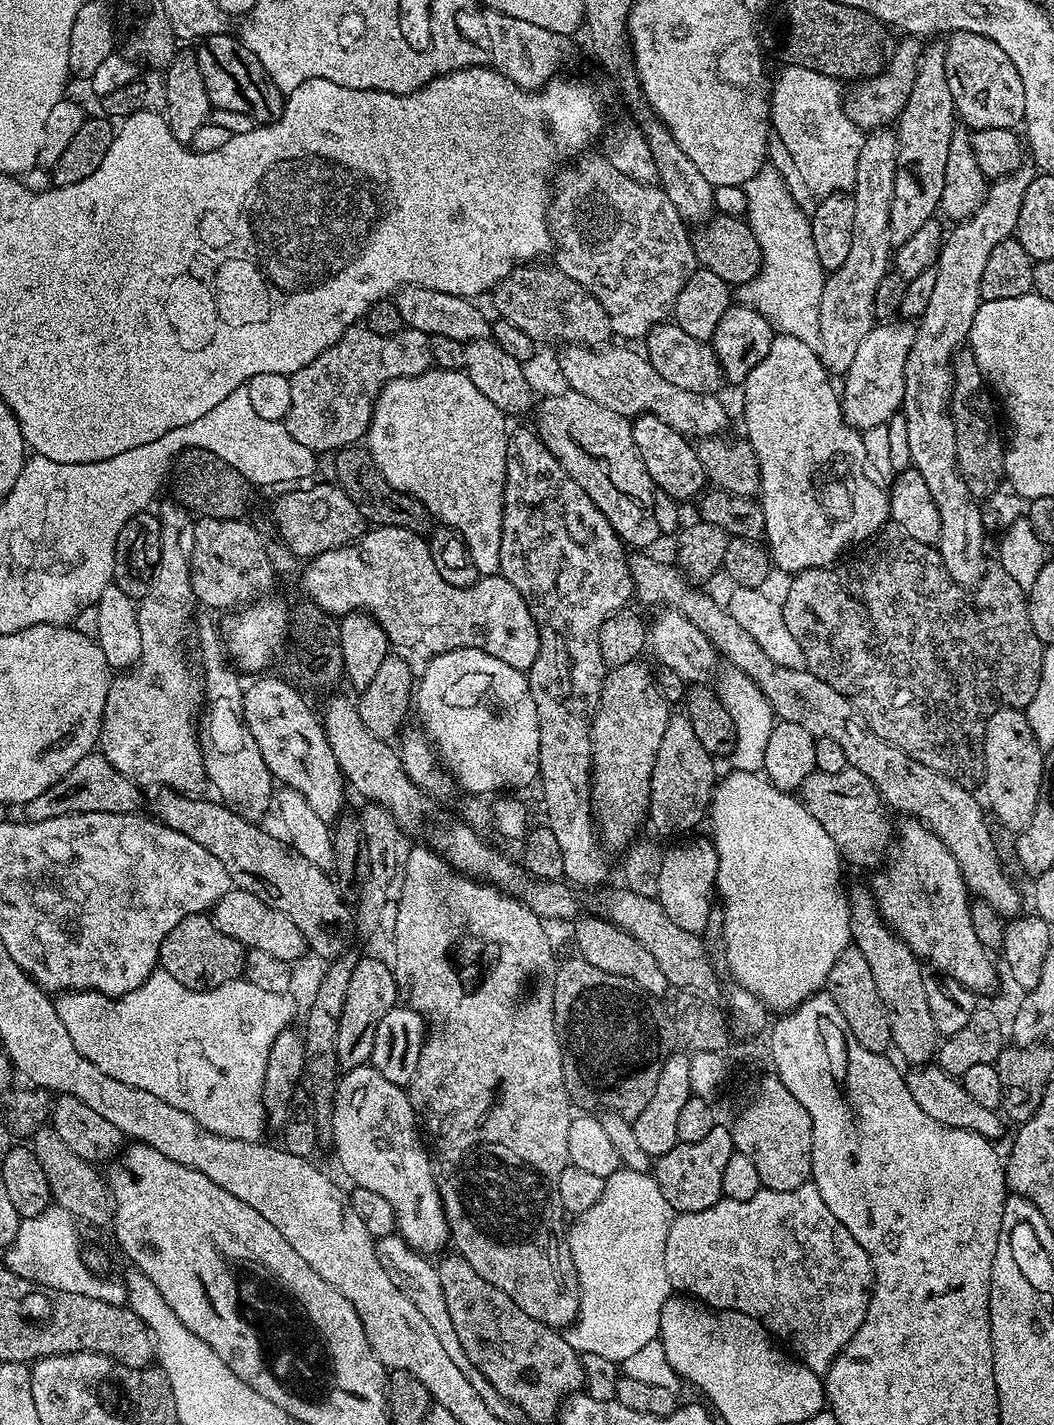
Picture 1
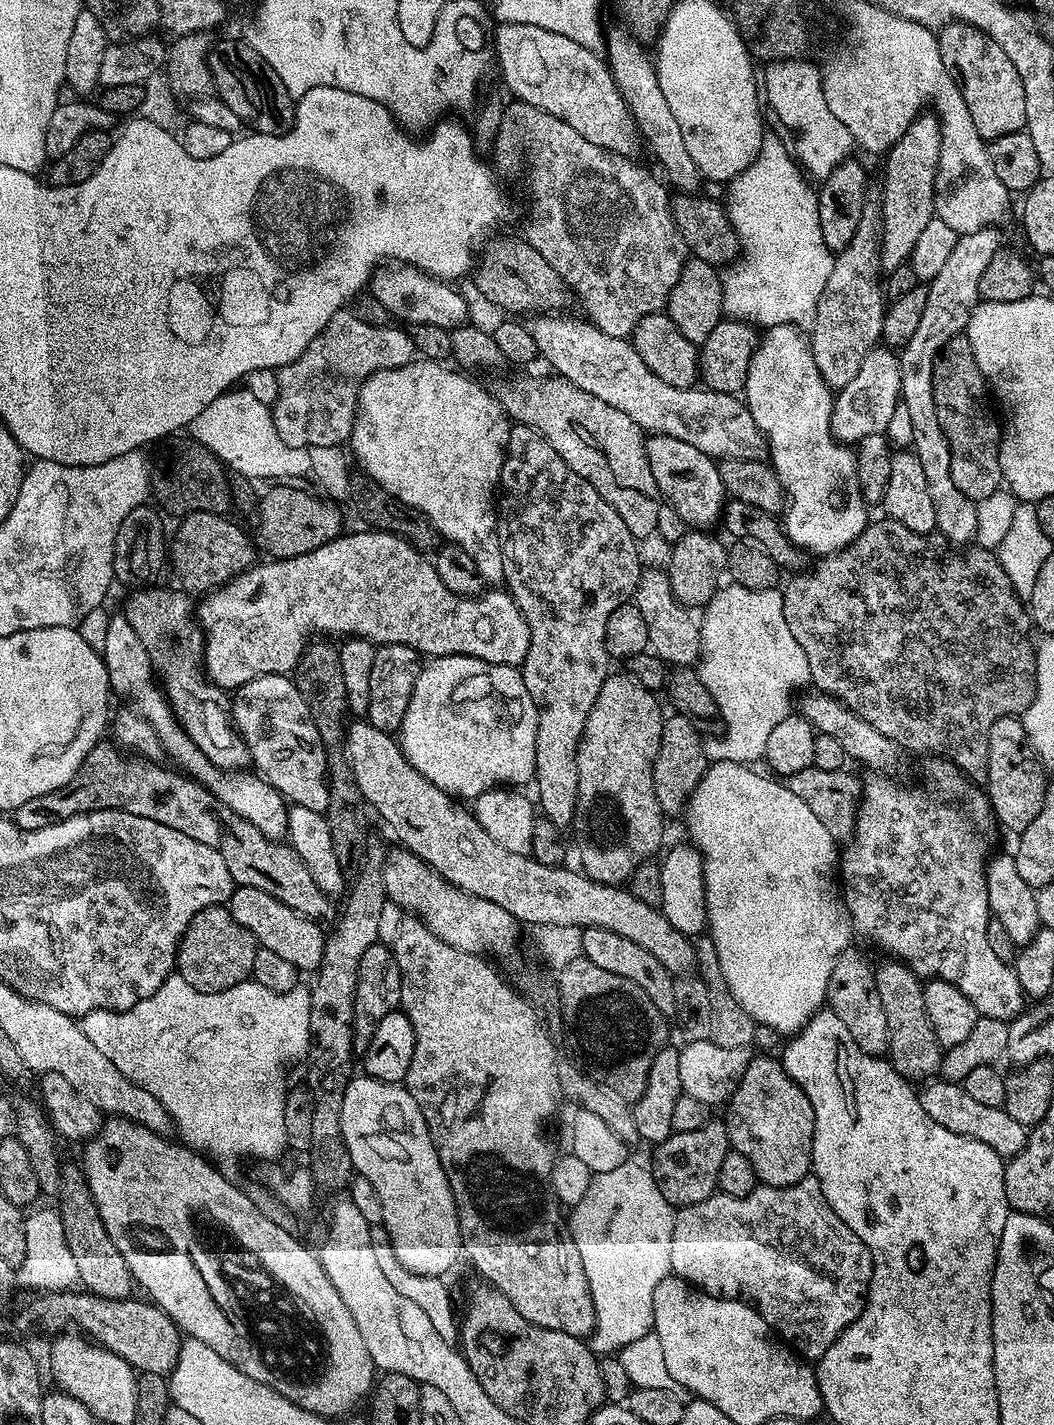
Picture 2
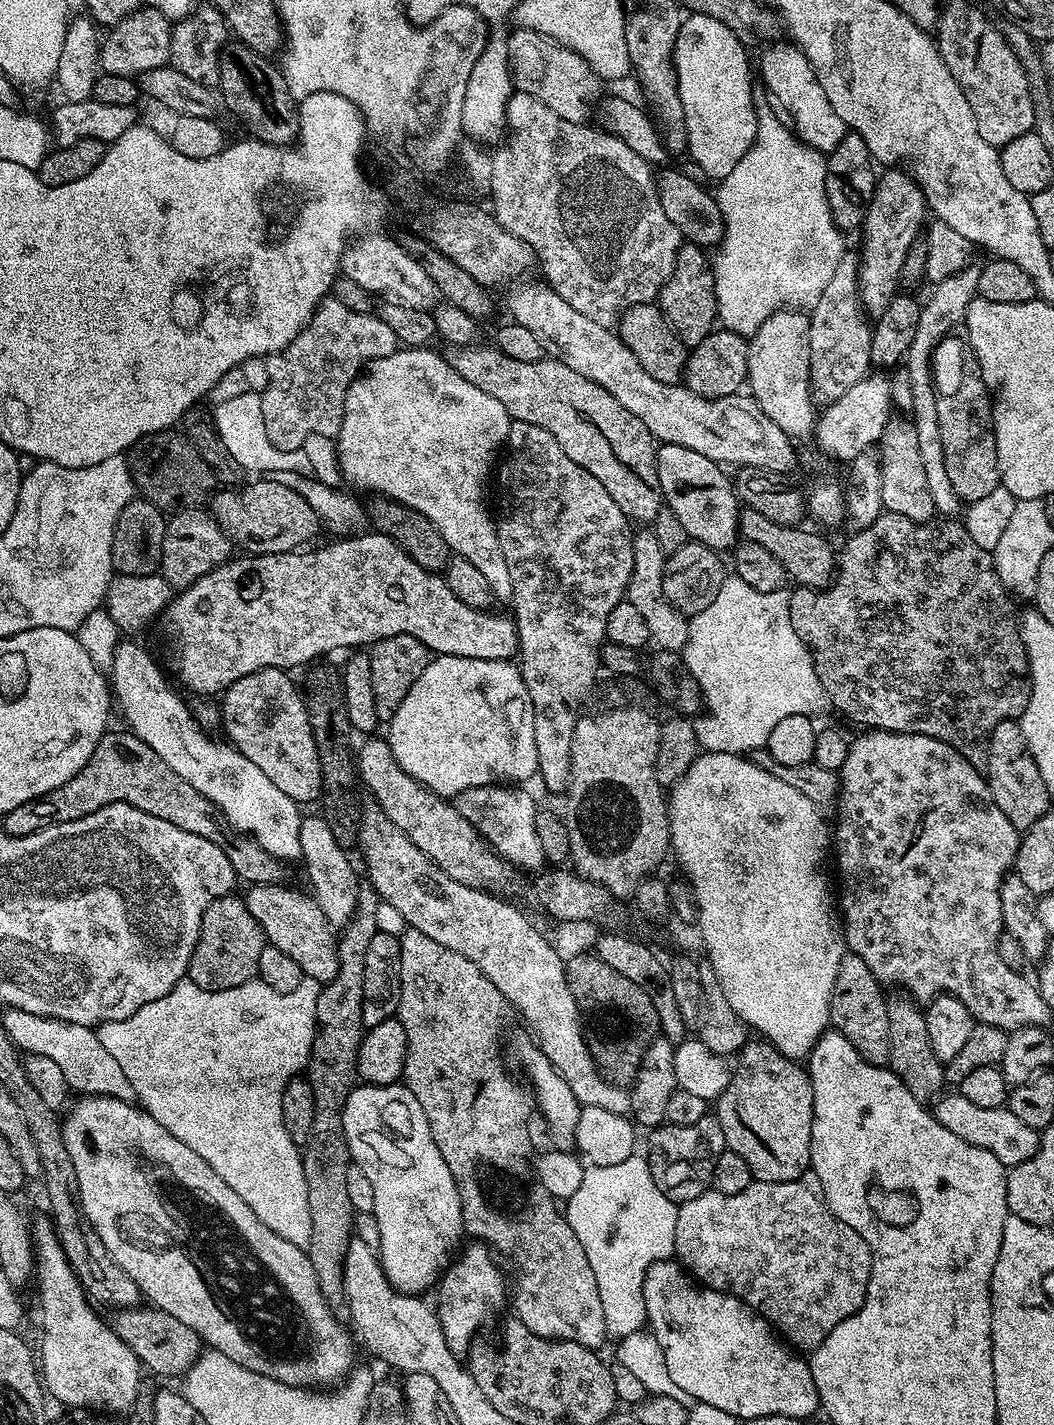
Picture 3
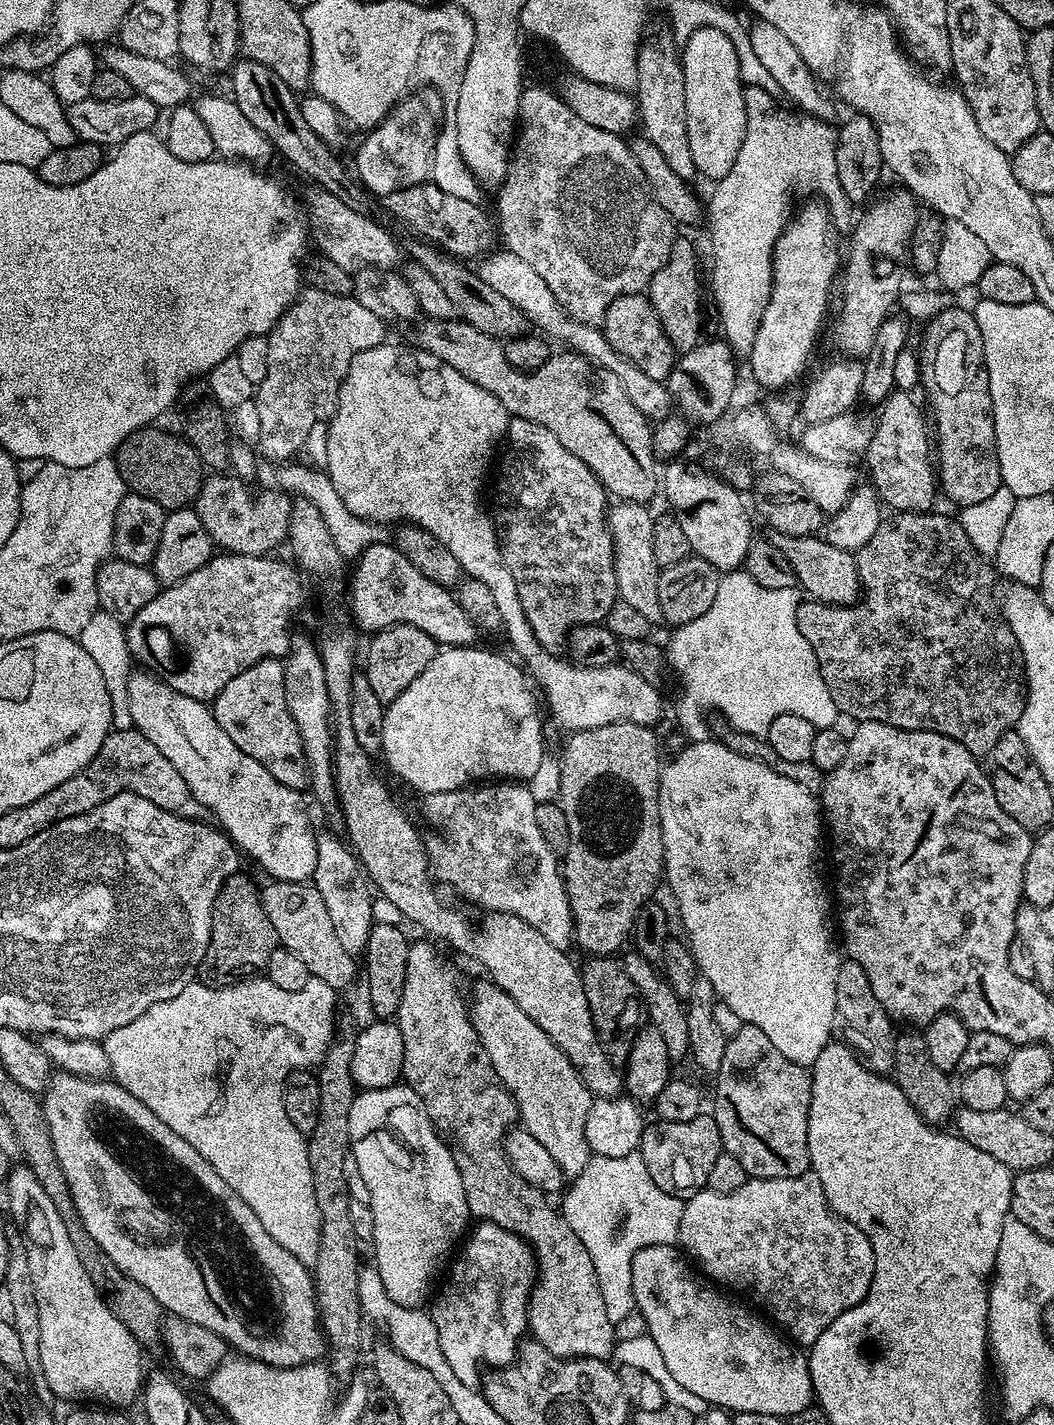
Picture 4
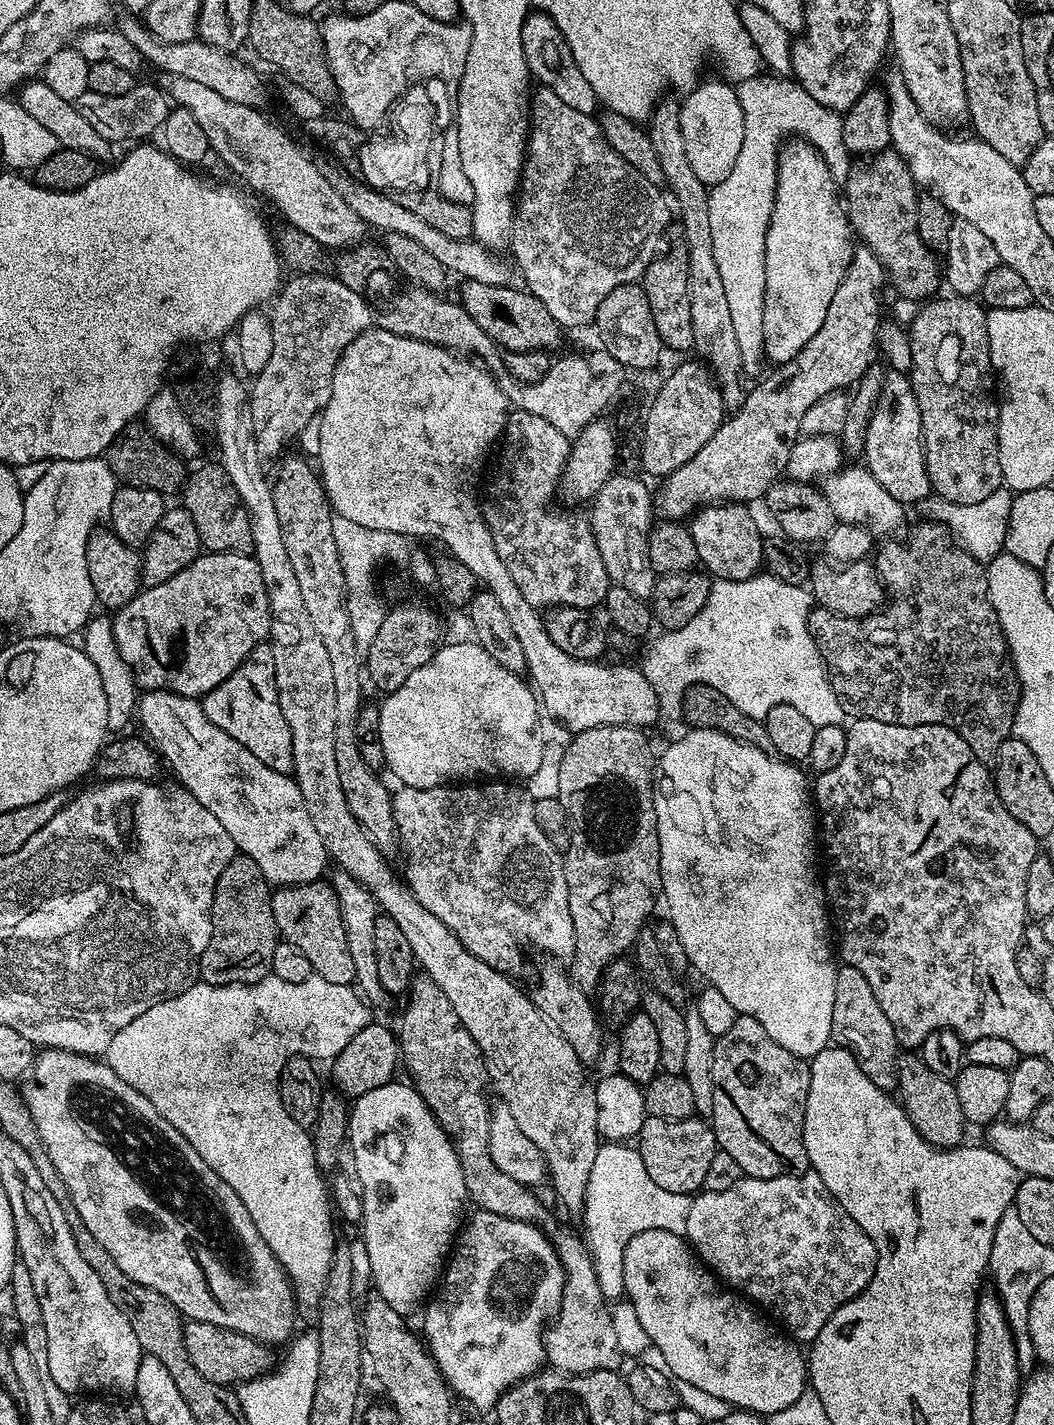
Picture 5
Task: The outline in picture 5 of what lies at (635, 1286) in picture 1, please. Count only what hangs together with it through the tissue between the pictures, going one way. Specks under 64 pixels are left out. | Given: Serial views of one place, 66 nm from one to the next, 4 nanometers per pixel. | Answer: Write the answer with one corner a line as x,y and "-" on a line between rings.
624,1142
601,1143
594,1167
590,1170
590,1182
586,1186
586,1198
582,1209
583,1235
598,1274
598,1286
602,1286
604,1299
615,1302
624,1296
622,1258
630,1238
646,1230
670,1230
681,1234
686,1230
686,1218
693,1202
691,1195
674,1194
662,1190
650,1174
646,1174
646,1162
639,1151

